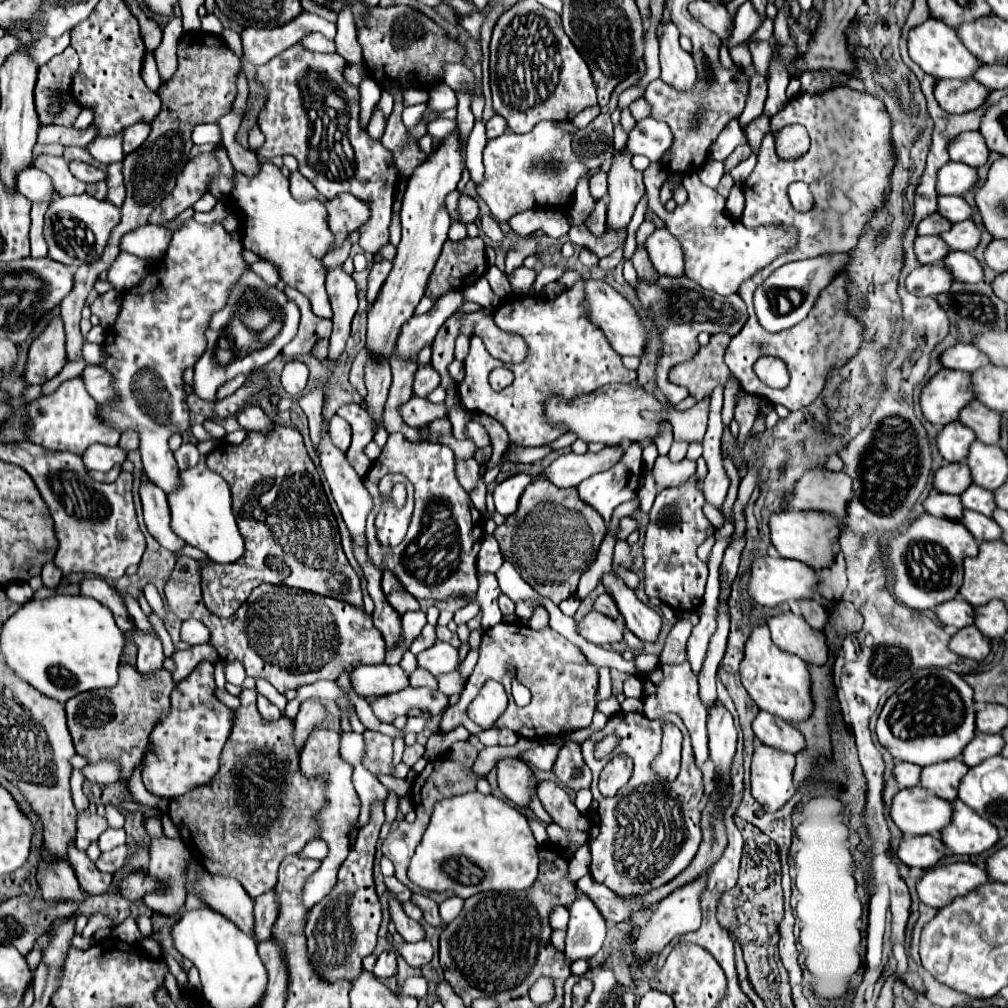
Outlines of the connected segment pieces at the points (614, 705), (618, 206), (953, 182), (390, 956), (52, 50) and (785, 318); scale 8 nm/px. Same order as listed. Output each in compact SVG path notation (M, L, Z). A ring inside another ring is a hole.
M611 695L607 701L599 701L599 703L597 703L597 709L599 709L601 713L605 713L607 717L611 717L611 715L617 713L617 711L621 711L619 701L615 699L615 695Z
M623 147L613 155L609 169L609 205L607 205L607 225L613 229L627 227L639 199L645 195L643 171L631 165L633 153Z
M949 161L941 171L939 171L939 181L937 181L937 191L939 195L959 195L963 197L967 191L971 191L979 181L977 169Z
M383 951L377 959L375 971L373 971L379 979L389 979L397 973L397 961L395 961L395 953L393 951Z
M63 33L61 37L57 39L51 39L51 37L43 37L41 41L35 43L35 47L31 47L31 55L35 57L35 61L39 65L47 63L53 55L61 53L65 47L69 47L69 33Z
M835 253L835 255L819 255L819 257L813 257L813 259L803 259L803 261L795 261L795 263L787 263L783 267L779 267L777 271L773 271L773 275L757 287L755 291L755 313L759 317L759 323L775 333L775 331L783 331L783 329L789 329L793 325L797 325L799 321L803 321L809 311L813 309L819 293L847 267L849 263L849 253ZM789 289L799 289L805 297L801 301L801 305L793 305L789 299L787 299L787 291Z

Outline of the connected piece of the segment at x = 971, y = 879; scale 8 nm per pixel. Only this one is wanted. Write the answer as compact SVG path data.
M973 863L939 865L923 875L923 879L917 883L917 893L925 905L941 909L957 897L965 897L987 881L987 871L979 869Z

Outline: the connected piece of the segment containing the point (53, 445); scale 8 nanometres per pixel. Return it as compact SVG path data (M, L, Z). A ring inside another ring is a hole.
M81 375L67 379L59 385L59 389L53 395L39 397L35 399L29 407L27 413L31 417L31 431L29 439L45 449L51 451L69 451L75 455L83 455L85 449L93 443L103 443L103 445L117 445L121 433L113 429L109 423L101 421L97 415L97 401L87 393L85 383Z

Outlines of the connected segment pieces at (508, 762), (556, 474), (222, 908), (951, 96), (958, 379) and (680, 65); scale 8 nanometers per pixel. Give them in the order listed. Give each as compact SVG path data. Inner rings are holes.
M501 759L497 763L497 781L501 793L519 807L529 807L539 783L535 771L521 759Z
M603 447L599 453L587 451L585 455L567 453L555 459L547 469L543 469L543 477L549 477L557 487L577 487L585 477L611 469L621 461L625 447Z
M195 861L189 863L187 873L187 891L199 895L209 907L217 913L233 921L243 933L253 937L253 899L245 893L239 881L231 877L217 877L211 873L203 873L199 883L195 883L195 871L201 869Z
M937 81L935 99L947 113L967 113L987 101L989 91L979 81Z
M941 369L923 387L919 403L927 421L945 427L959 419L959 411L975 399L971 375L965 371Z
M665 17L665 37L659 41L661 53L661 79L677 91L693 89L697 81L697 69L693 57L681 49L677 27Z

